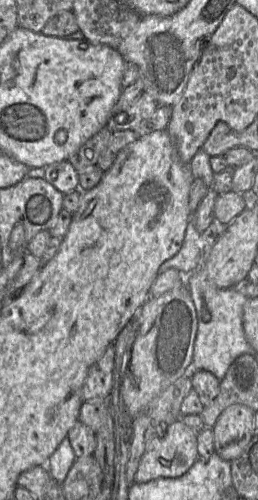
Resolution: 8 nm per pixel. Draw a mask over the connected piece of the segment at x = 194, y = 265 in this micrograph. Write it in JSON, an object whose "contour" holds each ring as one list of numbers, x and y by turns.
{"contour":[[191,214,181,249,159,267,158,274,174,268,180,271,184,277,188,277,200,267,202,267,202,239,196,229,195,218]]}

